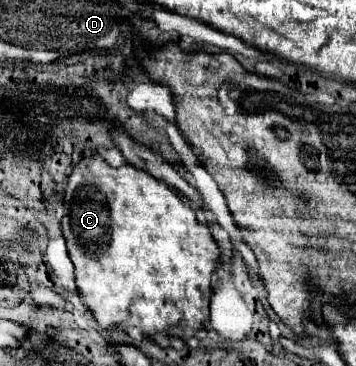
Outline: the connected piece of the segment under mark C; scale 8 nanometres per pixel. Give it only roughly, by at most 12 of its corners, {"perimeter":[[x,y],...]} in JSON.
{"perimeter":[[97,152],[61,220],[99,326],[187,340],[219,248],[191,202]]}

